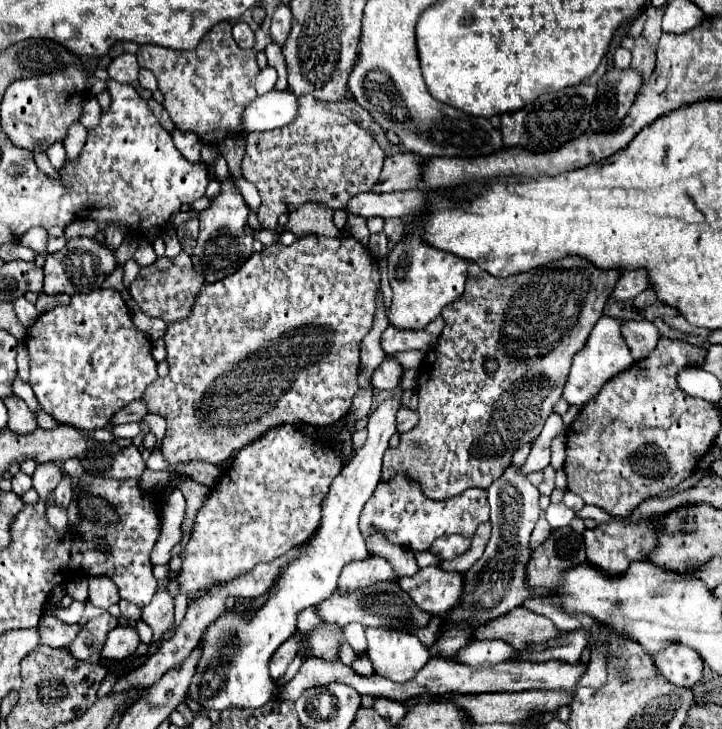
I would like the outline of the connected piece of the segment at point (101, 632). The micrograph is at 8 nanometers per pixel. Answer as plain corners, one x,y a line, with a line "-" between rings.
105,611
100,616
88,621
82,626
82,634
78,634
78,640
68,646
72,656
86,660
86,662
100,662
102,660
102,644
106,640
106,634
118,626
118,618
114,618

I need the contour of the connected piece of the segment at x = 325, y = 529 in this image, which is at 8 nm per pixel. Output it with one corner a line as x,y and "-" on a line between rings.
392,396
370,414
366,444
356,450
354,458
332,482
328,496
322,500
322,520
318,530
302,544
298,558
278,572
278,580
274,580
272,588
266,592
266,602
256,610
224,610
202,636
202,656
190,684
190,696
204,708
222,712
230,706
264,706
278,690
270,678
270,658
296,632
298,614
334,594
338,576
350,560
364,560
368,556
364,538
358,530
358,516
380,482
382,456
390,436
396,432
396,412
400,406
402,400

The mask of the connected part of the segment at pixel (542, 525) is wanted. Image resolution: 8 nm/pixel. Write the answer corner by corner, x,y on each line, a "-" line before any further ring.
544,512
540,515
540,518
531,534
530,549
535,550
542,542
544,542
551,534
552,528
544,518

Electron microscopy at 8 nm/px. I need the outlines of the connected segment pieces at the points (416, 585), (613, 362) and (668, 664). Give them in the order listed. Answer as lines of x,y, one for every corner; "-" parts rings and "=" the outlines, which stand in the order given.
428,566
420,568
414,576
400,578
398,584
420,610
426,610
430,614
442,614
458,604
462,574
446,572
438,566
=
602,316
586,346
574,356
574,362
572,362
572,368
570,368
570,376
566,380
566,386
564,386
564,398
568,404
574,404
578,408
582,408
592,396
596,396
602,386
612,378
616,376
618,372
630,368
630,364
634,364
634,358
630,356
630,348
626,348
626,342
622,340
622,322
618,318
612,318
612,316
=
670,644
666,650
654,656
654,664
672,684
694,688
704,682
704,660
682,644

